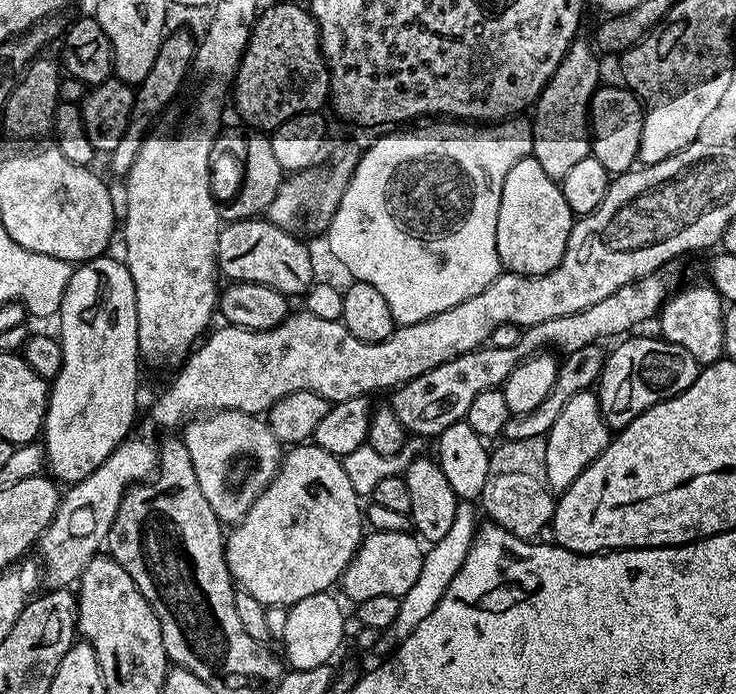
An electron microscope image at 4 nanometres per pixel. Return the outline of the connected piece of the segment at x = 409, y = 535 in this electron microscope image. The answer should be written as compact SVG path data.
M369 531L360 541L360 549L346 566L342 577L344 592L359 602L366 598L375 598L381 594L404 596L422 570L425 549L420 548L421 541L411 531L407 532L373 532Z

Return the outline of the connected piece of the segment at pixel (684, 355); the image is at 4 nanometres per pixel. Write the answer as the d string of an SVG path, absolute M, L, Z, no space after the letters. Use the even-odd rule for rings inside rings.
M635 336L621 339L621 344L613 352L607 353L604 368L598 375L600 413L604 415L604 421L612 430L625 428L634 418L638 418L638 414L650 410L650 406L654 406L659 400L669 400L671 396L682 394L696 381L702 367L680 344L671 343L664 338L651 340L648 336Z

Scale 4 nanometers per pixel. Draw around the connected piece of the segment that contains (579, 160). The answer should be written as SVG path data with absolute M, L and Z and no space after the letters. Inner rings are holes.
M591 39L573 40L568 52L562 58L558 70L548 80L548 85L540 91L534 105L536 121L531 121L532 129L532 155L550 174L554 181L563 180L566 174L570 174L573 166L581 166L590 156L590 125L588 122L588 103L601 87L600 60L597 49Z

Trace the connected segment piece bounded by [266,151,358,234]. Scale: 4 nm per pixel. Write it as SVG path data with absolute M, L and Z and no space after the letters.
M355 151L353 153L344 152L329 168L321 167L319 170L289 175L285 179L284 185L278 190L278 194L274 196L274 202L270 202L266 213L267 220L284 232L293 234L327 233L330 222L342 202L342 194L350 182L352 172L356 169L357 159Z

